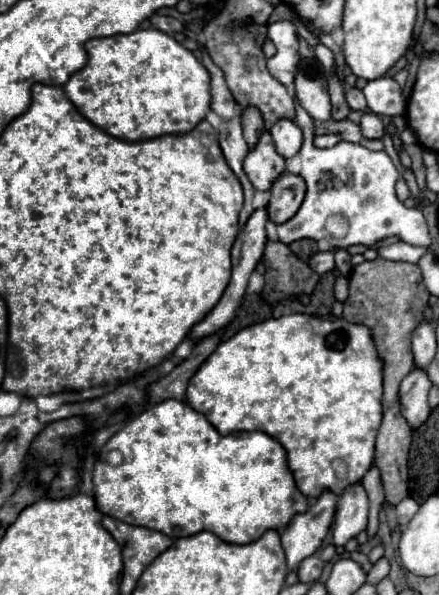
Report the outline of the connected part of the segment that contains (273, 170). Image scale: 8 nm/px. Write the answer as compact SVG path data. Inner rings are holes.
M263 131L257 145L247 153L243 169L249 175L253 187L259 191L267 191L273 179L285 171L285 157L277 153L269 131Z

